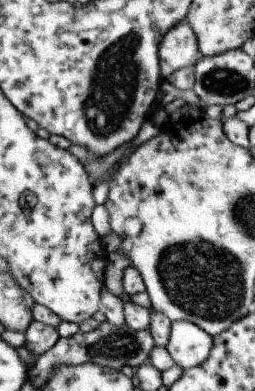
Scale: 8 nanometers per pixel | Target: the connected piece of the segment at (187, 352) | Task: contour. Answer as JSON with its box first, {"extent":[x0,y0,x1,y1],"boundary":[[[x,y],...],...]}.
{"extent":[166,320,215,370],"boundary":[[[187,320],[172,322],[169,341],[166,350],[184,370],[203,365],[215,345],[215,339],[210,333]]]}

